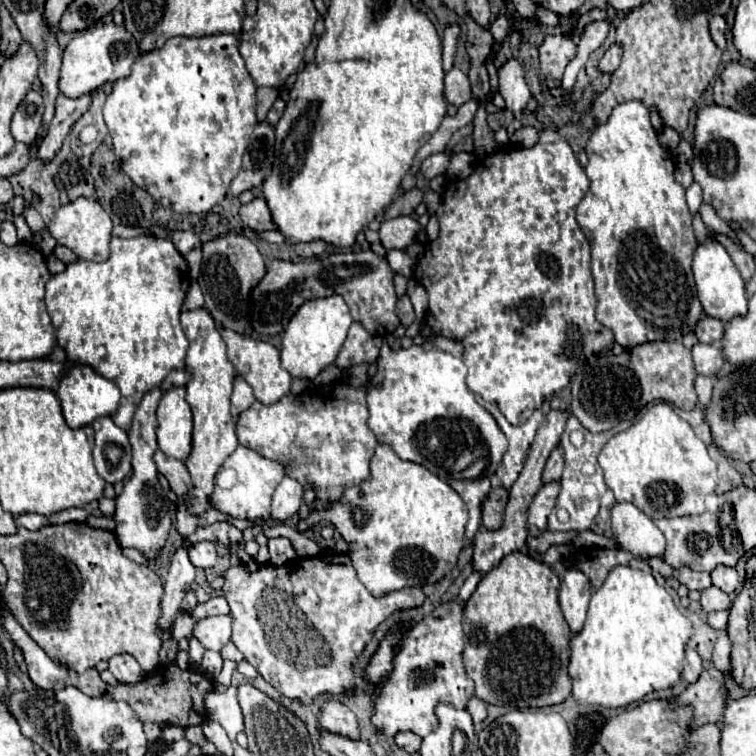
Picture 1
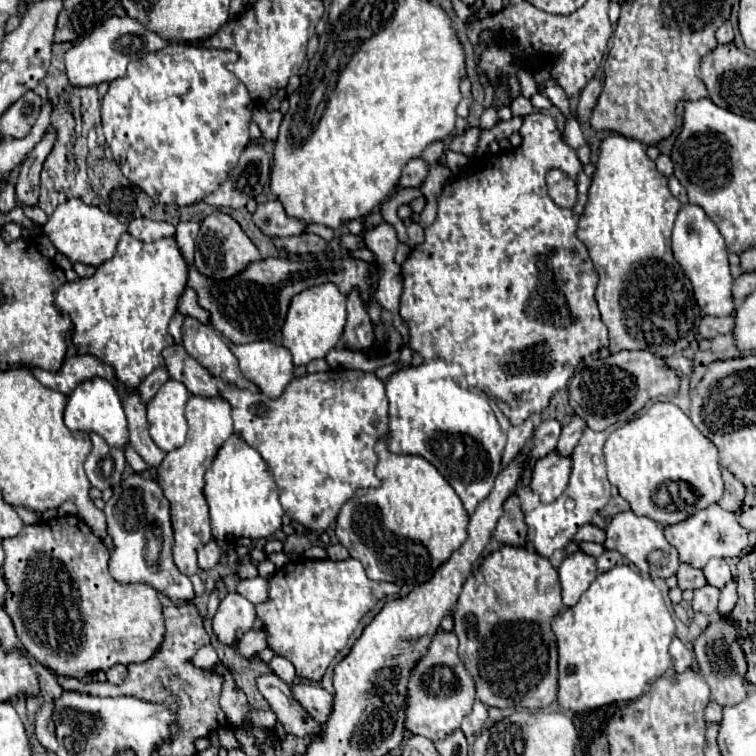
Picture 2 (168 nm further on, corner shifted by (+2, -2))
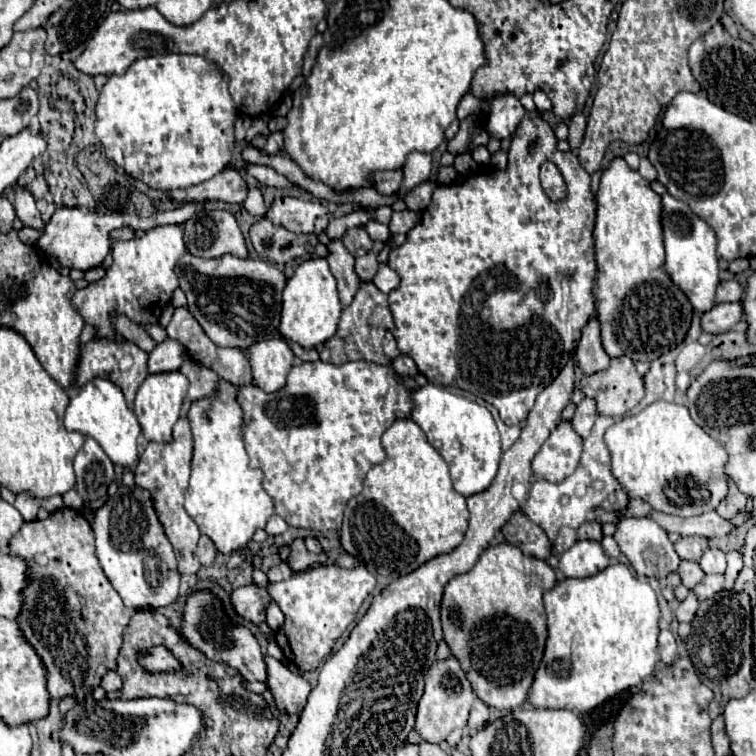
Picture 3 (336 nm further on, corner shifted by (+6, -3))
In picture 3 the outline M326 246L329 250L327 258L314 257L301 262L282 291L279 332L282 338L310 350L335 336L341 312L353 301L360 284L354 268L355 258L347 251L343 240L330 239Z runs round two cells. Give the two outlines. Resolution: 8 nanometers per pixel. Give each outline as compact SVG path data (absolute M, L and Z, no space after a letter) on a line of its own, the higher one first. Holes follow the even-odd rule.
M340 238L330 239L326 246L329 250L326 260L336 279L340 301L345 308L353 301L360 284L360 277L355 273L354 268L355 258L347 251Z
M321 257L310 258L301 262L286 281L278 317L279 332L282 338L314 350L317 345L335 336L343 308L328 261Z

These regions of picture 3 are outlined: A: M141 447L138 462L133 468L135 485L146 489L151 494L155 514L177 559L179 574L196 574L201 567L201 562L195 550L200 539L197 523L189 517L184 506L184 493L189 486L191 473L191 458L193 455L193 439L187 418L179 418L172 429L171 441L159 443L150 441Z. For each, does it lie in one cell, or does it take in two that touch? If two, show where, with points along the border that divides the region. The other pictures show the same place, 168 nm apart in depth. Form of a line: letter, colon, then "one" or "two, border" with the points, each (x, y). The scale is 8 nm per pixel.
A: one

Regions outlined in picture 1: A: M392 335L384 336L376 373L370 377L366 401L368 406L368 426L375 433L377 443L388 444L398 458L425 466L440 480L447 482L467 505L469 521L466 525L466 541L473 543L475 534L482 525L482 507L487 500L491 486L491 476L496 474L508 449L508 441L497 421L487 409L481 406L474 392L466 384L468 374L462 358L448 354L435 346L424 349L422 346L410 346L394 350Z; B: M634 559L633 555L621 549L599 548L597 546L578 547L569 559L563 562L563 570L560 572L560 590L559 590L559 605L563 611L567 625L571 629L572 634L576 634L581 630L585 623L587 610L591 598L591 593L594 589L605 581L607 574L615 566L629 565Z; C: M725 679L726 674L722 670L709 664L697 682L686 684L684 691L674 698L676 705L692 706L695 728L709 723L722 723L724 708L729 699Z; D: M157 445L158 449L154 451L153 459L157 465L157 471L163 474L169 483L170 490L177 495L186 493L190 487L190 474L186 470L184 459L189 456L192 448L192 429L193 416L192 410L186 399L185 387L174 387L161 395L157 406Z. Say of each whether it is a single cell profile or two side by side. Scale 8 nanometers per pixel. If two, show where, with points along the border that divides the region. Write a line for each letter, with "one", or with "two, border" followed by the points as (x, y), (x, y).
A: one
B: two, border (565, 567), (571, 566), (580, 569), (587, 576), (593, 589)
C: one
D: two, border (157, 449), (170, 455), (183, 461)

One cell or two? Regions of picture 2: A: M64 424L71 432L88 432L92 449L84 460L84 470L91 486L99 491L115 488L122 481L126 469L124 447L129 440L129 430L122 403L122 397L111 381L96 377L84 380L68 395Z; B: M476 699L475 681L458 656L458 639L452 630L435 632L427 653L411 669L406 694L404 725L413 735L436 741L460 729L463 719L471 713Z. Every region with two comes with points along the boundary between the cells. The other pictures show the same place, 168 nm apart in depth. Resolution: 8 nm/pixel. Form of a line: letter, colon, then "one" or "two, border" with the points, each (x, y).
A: two, border (90, 433), (94, 431), (110, 445), (123, 449)
B: one

